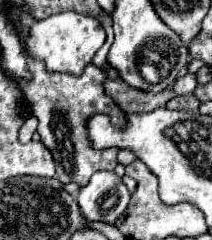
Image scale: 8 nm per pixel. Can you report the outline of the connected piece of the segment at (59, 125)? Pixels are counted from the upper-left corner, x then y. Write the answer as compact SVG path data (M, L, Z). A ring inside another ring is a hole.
M24 46L26 50L26 64L28 64L28 72L32 74L30 80L22 80L22 90L24 90L24 96L32 108L32 114L38 118L38 132L42 136L42 142L44 146L52 152L54 156L54 162L56 162L56 178L62 182L62 184L68 184L68 182L76 182L78 186L86 186L86 182L90 180L90 176L98 170L114 170L118 166L118 160L116 160L116 154L118 154L118 148L102 148L102 150L96 150L90 142L90 136L88 136L88 120L94 116L94 114L106 114L110 116L112 124L116 128L124 128L126 126L126 114L124 110L120 110L114 100L104 92L104 82L106 82L106 76L108 76L108 70L110 70L110 64L104 64L102 68L90 64L80 78L74 78L74 76L68 76L68 74L60 74L60 72L50 72L46 70L46 66L42 62L38 62L36 58L32 58L28 54L28 48Z

